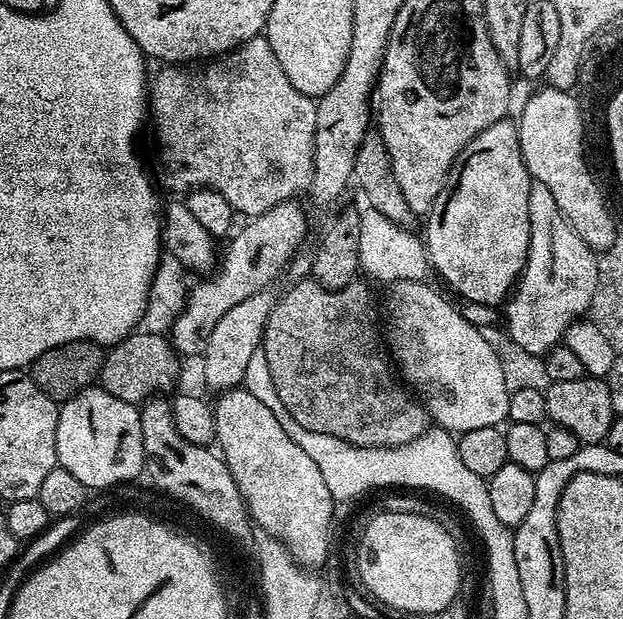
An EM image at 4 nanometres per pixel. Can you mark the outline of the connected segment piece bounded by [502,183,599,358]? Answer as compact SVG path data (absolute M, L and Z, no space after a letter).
M533 183L528 257L510 299L502 308L503 323L508 323L507 339L521 352L537 358L557 347L567 329L591 309L598 286L598 270L599 262L593 249L578 238L574 226L570 226L562 210L558 210L554 194L550 194L546 186Z

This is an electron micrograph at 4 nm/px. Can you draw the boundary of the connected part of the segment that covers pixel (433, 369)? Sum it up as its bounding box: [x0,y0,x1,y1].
[386,283,510,434]

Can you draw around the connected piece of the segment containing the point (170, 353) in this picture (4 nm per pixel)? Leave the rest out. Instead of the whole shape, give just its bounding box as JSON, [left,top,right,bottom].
[98,331,182,406]

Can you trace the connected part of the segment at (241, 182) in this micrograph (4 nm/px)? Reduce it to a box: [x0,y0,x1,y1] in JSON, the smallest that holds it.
[150,35,317,218]

